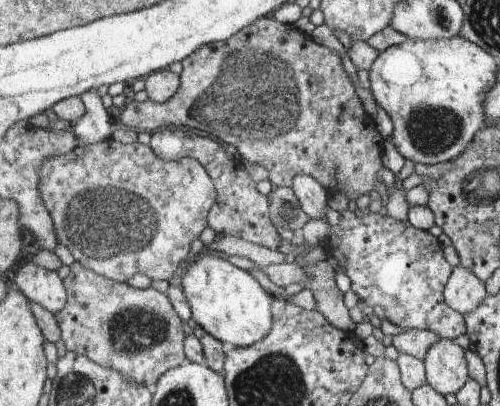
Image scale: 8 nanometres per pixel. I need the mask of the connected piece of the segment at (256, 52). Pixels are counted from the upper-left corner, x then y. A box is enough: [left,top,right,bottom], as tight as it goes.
[113,16,386,201]

